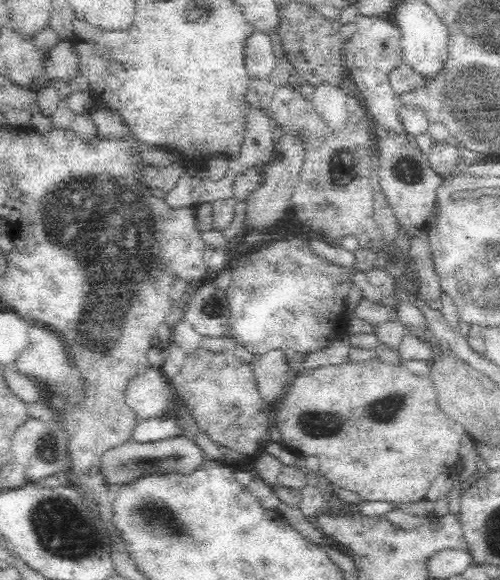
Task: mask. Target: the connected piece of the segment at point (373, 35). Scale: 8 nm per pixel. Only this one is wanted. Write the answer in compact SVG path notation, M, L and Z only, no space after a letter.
M357 16L357 32L343 42L343 66L349 68L351 72L351 80L357 86L355 96L359 98L361 106L369 112L371 122L379 122L387 128L393 128L399 134L405 134L403 124L397 118L395 106L397 106L397 94L391 88L389 82L389 74L399 68L403 62L403 54L401 54L401 30L399 26L385 22L381 18L369 18L369 16Z

